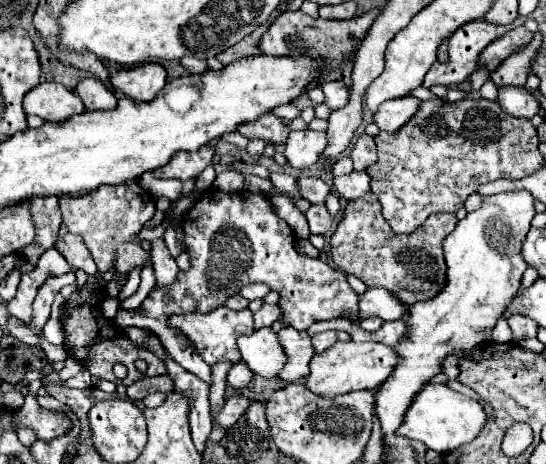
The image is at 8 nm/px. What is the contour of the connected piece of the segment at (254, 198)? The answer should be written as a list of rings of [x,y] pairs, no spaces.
[[[220,190],[206,192],[184,216],[182,230],[186,252],[192,260],[192,270],[188,274],[178,274],[176,286],[170,288],[170,292],[166,292],[166,288],[154,288],[142,302],[140,310],[120,310],[114,324],[116,328],[150,328],[160,338],[168,354],[208,386],[212,386],[210,366],[194,352],[190,342],[178,330],[164,324],[166,316],[184,314],[190,310],[210,312],[222,306],[228,296],[252,282],[264,282],[270,286],[270,290],[280,294],[280,308],[286,320],[298,330],[306,330],[318,320],[344,316],[348,310],[356,312],[356,294],[346,282],[346,274],[330,268],[320,258],[300,254],[296,250],[294,232],[274,214],[270,200],[264,194],[224,194]]]

